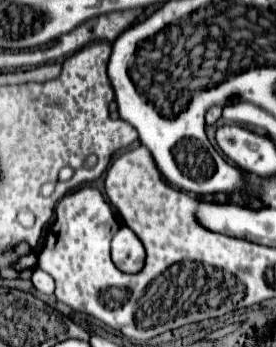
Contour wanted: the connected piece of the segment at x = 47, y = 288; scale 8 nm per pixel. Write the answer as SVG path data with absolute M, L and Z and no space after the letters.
M34 269L32 283L34 283L34 287L36 287L40 293L44 293L44 295L52 295L52 293L54 293L54 279L52 279L48 273L44 273L42 269Z

